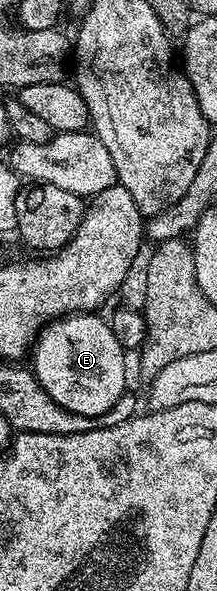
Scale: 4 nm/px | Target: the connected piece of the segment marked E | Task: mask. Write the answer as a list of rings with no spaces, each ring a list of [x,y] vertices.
[[[71,314],[52,320],[38,334],[32,349],[32,371],[40,386],[72,414],[113,413],[118,392],[126,388],[126,356],[121,342],[98,314]]]

